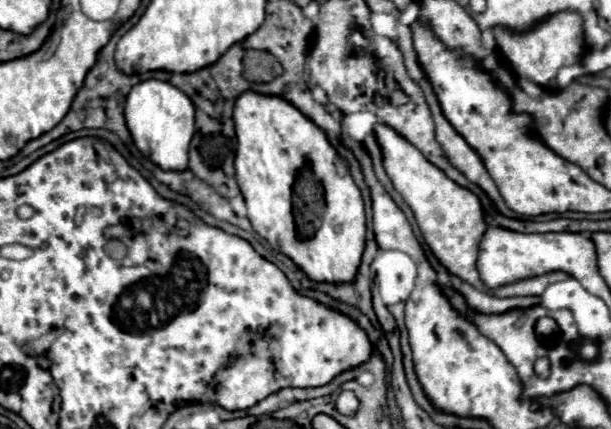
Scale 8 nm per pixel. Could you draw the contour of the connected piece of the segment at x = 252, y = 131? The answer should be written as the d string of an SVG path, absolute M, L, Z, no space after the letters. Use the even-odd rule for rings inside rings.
M253 90L237 98L233 122L237 134L235 172L253 230L275 250L301 266L309 278L353 282L365 248L363 198L349 174L347 162L329 144L325 132L321 132L313 120L305 120L305 114L297 112L297 108L281 100L281 96L265 96ZM307 166L315 176L313 180L321 184L325 210L311 236L301 236L293 218L293 192L301 170Z

